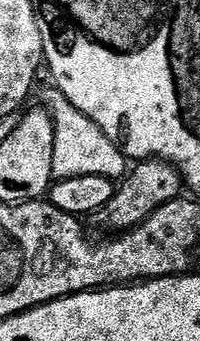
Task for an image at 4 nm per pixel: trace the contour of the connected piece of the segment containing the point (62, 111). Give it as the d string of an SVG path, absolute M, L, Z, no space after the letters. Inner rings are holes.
M48 86L44 90L41 104L53 118L53 130L55 131L53 177L55 180L97 174L101 178L119 182L126 177L129 171L129 161L124 156L123 149L107 137L105 130L101 130L101 126L97 126L93 118L81 114L81 110L77 110L77 106L73 106L73 102L69 102L69 98L65 98L65 94L61 94L54 86Z

